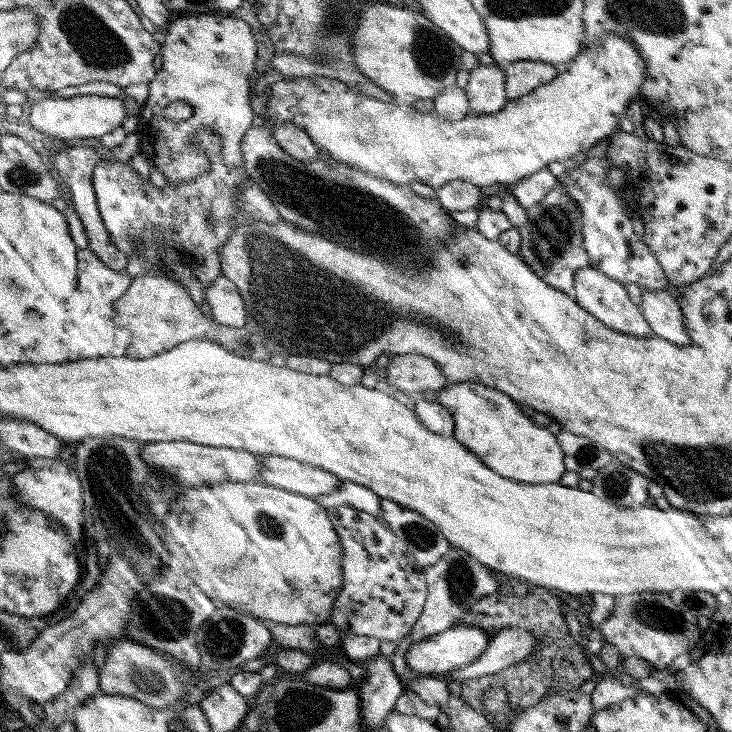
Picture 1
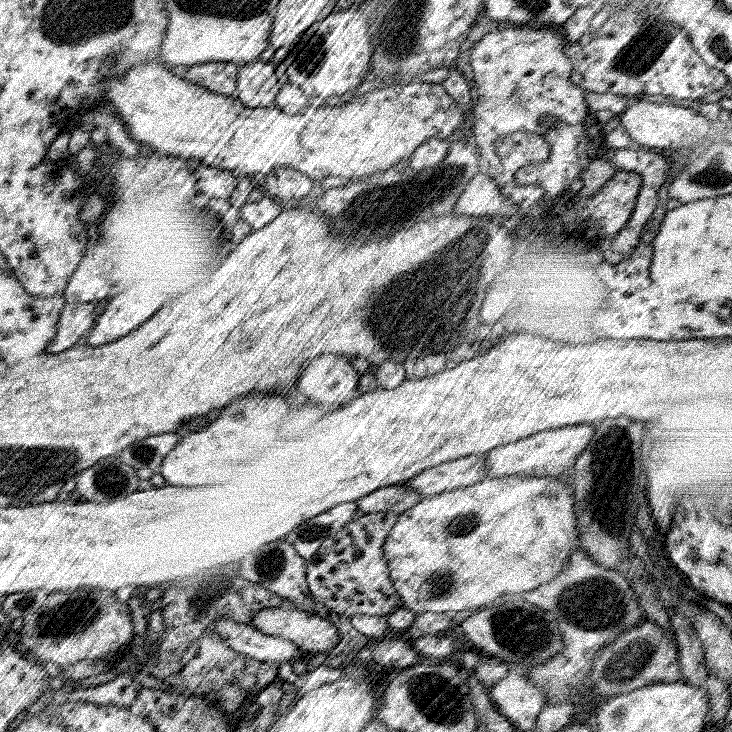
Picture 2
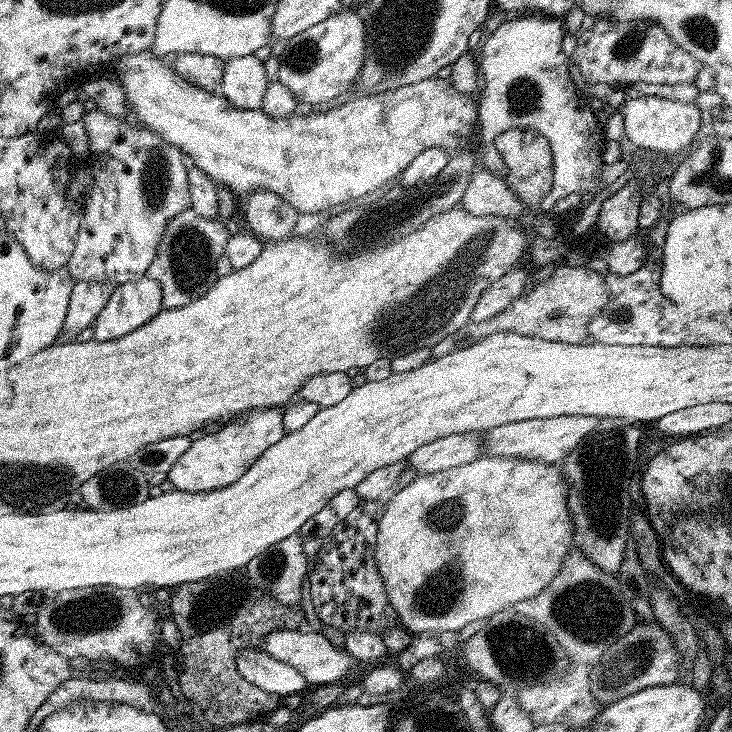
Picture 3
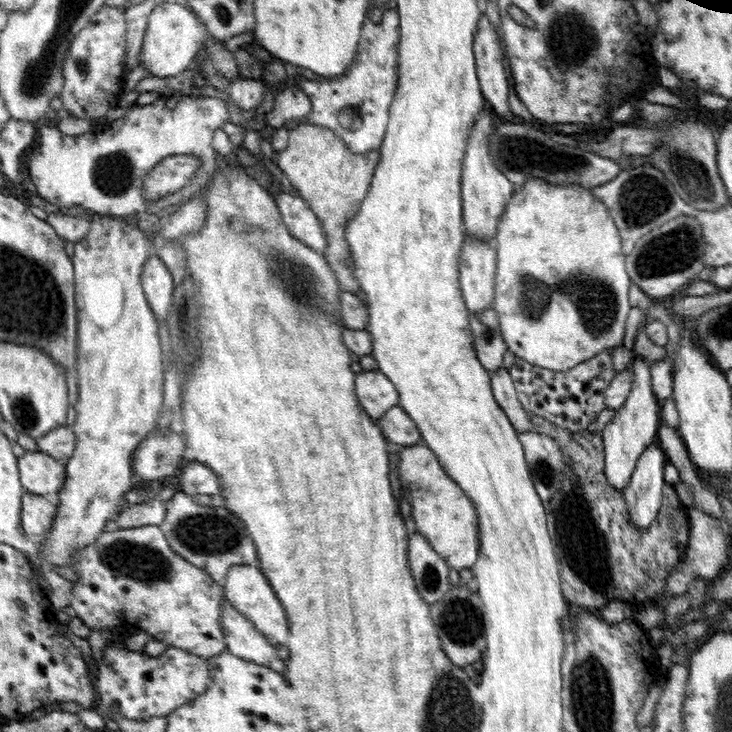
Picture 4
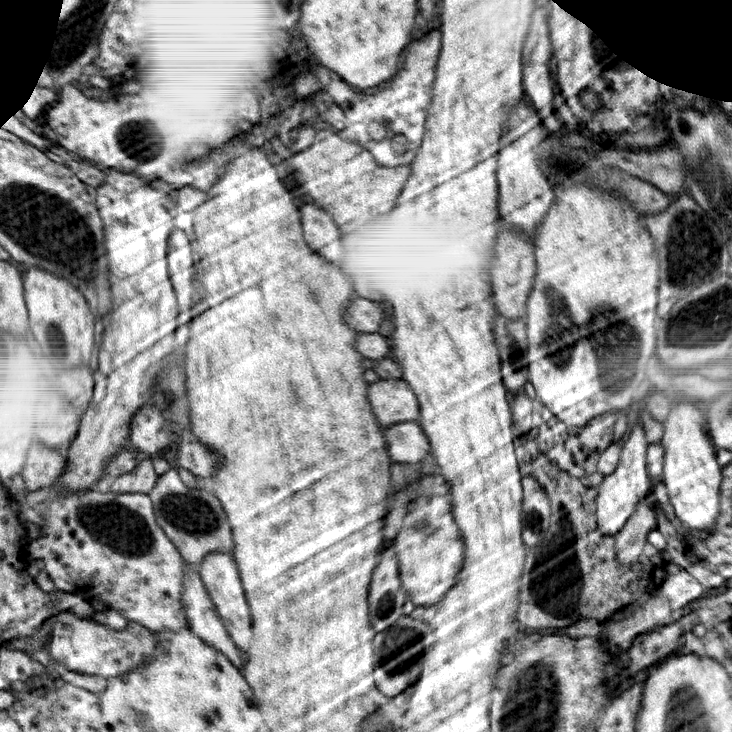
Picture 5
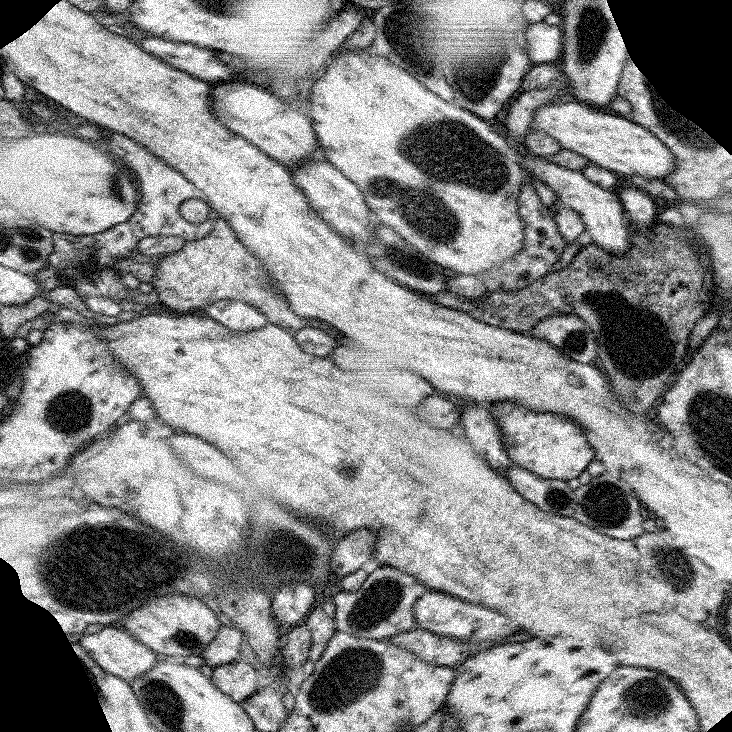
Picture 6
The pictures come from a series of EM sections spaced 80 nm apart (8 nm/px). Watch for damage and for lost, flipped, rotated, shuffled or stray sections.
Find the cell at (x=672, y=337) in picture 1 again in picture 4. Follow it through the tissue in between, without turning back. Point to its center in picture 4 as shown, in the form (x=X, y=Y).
(x=243, y=637)

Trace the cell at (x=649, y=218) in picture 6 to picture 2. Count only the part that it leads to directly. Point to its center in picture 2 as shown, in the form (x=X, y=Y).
(x=244, y=638)

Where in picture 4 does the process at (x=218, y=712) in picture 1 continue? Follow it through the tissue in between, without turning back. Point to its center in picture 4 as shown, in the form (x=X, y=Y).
(x=727, y=277)

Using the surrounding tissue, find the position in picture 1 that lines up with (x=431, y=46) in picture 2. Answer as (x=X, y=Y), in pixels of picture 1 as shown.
(x=294, y=34)

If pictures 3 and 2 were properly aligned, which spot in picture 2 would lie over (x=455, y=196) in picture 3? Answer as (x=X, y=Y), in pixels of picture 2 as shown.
(x=453, y=191)

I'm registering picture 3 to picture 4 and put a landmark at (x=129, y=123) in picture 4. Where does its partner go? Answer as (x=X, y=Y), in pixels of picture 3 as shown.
(x=577, y=103)

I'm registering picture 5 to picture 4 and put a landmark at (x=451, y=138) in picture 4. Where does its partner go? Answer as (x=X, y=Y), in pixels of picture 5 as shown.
(x=489, y=146)

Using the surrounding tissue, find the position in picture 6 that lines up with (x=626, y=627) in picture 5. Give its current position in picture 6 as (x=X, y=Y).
(x=724, y=306)

